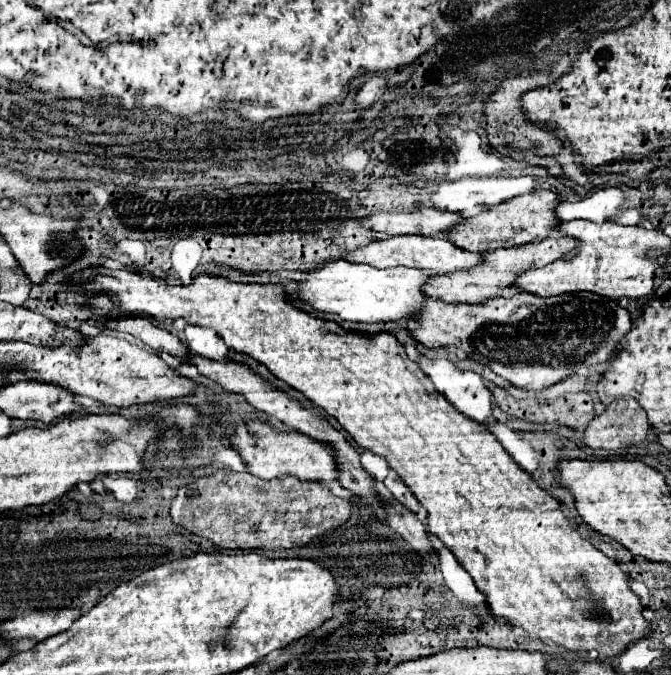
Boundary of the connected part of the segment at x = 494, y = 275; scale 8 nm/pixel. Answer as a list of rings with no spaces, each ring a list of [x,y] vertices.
[[[549,237],[543,239],[541,243],[529,243],[521,247],[511,247],[511,249],[499,249],[499,251],[489,251],[483,253],[483,263],[477,263],[475,267],[467,271],[453,271],[447,275],[431,275],[431,283],[423,287],[427,291],[427,297],[441,299],[445,303],[479,303],[491,297],[511,297],[517,293],[517,289],[511,287],[511,283],[517,279],[517,275],[525,273],[527,269],[533,267],[545,267],[553,263],[555,259],[563,257],[567,251],[575,247],[575,239],[569,237]]]

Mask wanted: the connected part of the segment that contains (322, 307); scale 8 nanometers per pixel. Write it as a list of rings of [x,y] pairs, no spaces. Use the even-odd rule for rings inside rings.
[[[327,261],[307,273],[305,281],[297,283],[297,299],[323,313],[335,313],[345,321],[379,323],[409,319],[427,301],[421,287],[429,279],[429,271],[391,267],[375,269],[371,265],[357,265],[349,261]]]

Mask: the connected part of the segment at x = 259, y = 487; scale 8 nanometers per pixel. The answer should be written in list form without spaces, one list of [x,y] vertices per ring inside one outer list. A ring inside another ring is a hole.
[[[219,469],[213,475],[201,477],[199,481],[181,487],[171,503],[171,519],[175,525],[187,531],[211,539],[221,549],[291,549],[305,547],[315,537],[341,527],[349,521],[353,509],[353,499],[337,497],[327,483],[299,481],[293,475],[283,475],[279,479],[263,481],[251,473],[237,473],[231,469]]]

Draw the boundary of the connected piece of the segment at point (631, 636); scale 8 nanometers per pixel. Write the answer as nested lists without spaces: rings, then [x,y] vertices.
[[[125,273],[123,281],[99,275],[87,281],[87,287],[91,287],[93,293],[99,289],[99,293],[119,299],[121,313],[143,311],[153,319],[183,319],[189,325],[215,329],[229,349],[251,355],[277,379],[301,391],[317,407],[333,415],[359,447],[383,457],[421,505],[427,507],[427,529],[451,549],[463,569],[473,577],[493,615],[505,617],[511,625],[521,625],[525,631],[535,631],[543,641],[557,643],[569,651],[595,649],[603,659],[619,655],[631,641],[647,635],[649,623],[641,615],[643,607],[639,597],[629,589],[627,573],[571,527],[559,501],[545,489],[539,489],[533,477],[513,461],[485,425],[459,413],[435,391],[429,377],[407,357],[403,345],[393,335],[379,333],[369,337],[323,331],[325,323],[319,327],[315,317],[293,307],[281,285],[245,285],[209,275],[199,275],[191,285],[169,283],[171,281],[159,283],[137,273]]]

